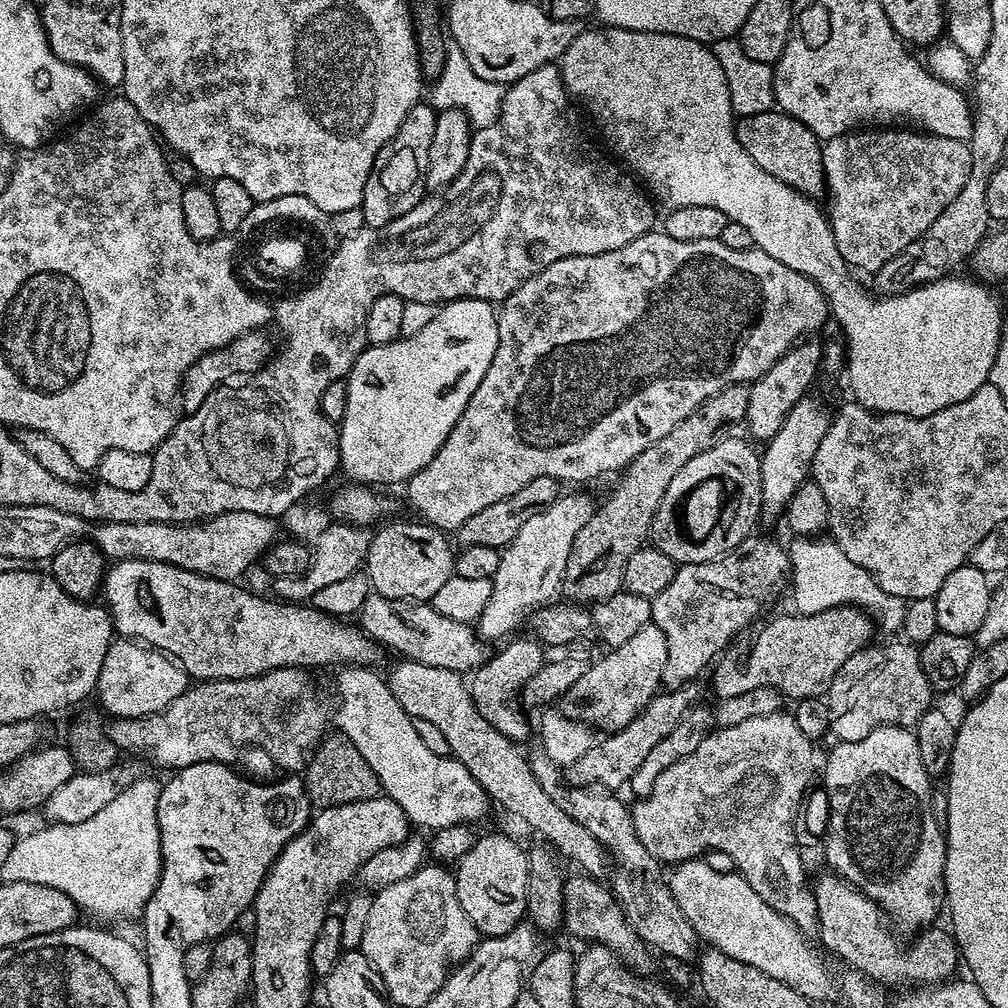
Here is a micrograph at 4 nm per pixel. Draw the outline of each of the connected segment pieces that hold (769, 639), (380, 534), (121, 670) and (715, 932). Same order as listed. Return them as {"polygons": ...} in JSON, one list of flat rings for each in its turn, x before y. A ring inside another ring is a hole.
{"polygons":[[[857,607,830,608,809,616,791,615,770,621,757,634,744,664,736,665,732,660,721,659,715,665,712,680,716,683,715,695,719,699,746,694,746,690,758,690,758,686,776,688,793,701,823,697,838,670,842,670,846,661,871,641,868,639,874,629,873,619]],[[385,523,375,529,366,559,366,573,375,595,391,600,428,602,454,575,454,548,450,540,448,545,444,537,447,535,430,524,415,523]],[[127,638,113,639,106,650,102,670,98,674,95,695,100,696,99,707,112,718,135,718,138,716,155,716,174,698,187,692,190,677,171,656,157,652,143,643]],[[703,858,681,860,673,868,676,869,667,873,666,881,674,902,678,902,682,914,686,914,690,926,708,948,717,948,738,962,746,962,746,966,754,966,754,970,762,970,762,974,770,974,770,978,778,978,778,982,786,982,790,990,798,990,813,1002,828,1000,835,994,836,984,819,954,808,945,809,937,778,910,762,902,739,871,718,874,706,866]]]}

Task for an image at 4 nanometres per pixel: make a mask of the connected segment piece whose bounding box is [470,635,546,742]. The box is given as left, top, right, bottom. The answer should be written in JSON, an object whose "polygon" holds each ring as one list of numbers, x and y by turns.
{"polygon":[[524,636,521,640,509,639,501,652,493,651,488,659,471,673,472,678,470,676,470,689,477,710,490,722,490,726,494,726,495,730,501,731,506,738,515,742,523,742,528,736,528,720,524,717,523,710,515,704,515,700,520,694,522,696,527,683,546,663,545,645,539,639,529,636]]}

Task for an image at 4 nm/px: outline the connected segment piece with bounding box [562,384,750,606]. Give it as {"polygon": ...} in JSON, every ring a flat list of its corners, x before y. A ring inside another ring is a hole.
{"polygon":[[731,384,718,394,706,398,706,402,702,402,702,406,698,406,690,414,686,414,686,418,682,418,682,422,678,422,678,426,674,426,674,430,670,430,670,434,666,434,666,438,658,438,658,442,654,442,654,446,646,446,646,450,642,450,642,454,638,454,638,458,631,460,628,467,619,473,620,481,613,486,612,493,601,504,598,504,586,522,586,526,582,526,582,530,578,530,578,534,574,538,574,546,570,550,570,558,566,558,562,592,563,595,568,595,565,597,569,601,581,606,592,606,597,600,612,596,615,592,623,589,626,562,630,562,630,554,645,547,652,531,652,519,656,517,658,506,666,494,666,486,670,486,670,482,674,482,674,474,678,474,678,470,682,470,682,466,686,466,686,462,690,462,690,458,714,447,727,433,724,432,727,428,732,428,735,424,738,426,744,424,746,402,750,402,748,389,749,385,747,384]]}

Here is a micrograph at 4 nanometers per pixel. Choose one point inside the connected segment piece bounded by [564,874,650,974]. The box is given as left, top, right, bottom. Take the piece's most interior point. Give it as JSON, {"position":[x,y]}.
{"position":[590,911]}

